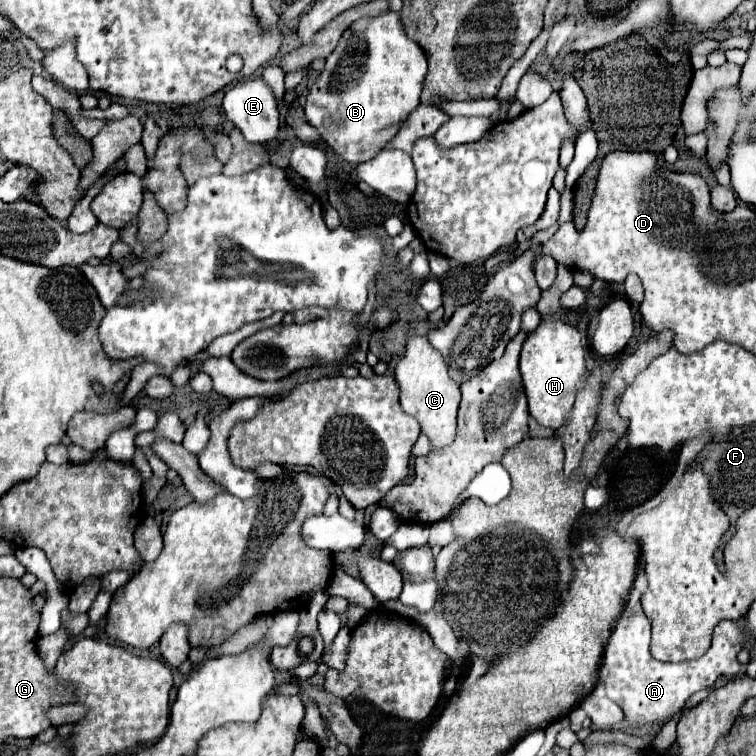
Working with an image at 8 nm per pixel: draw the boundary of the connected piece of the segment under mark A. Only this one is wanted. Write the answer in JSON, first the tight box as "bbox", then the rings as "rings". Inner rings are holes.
{"bbox":[604,614,746,726],"rings":[[[644,614],[620,616],[616,626],[612,628],[610,640],[604,650],[604,666],[608,670],[604,682],[606,696],[618,702],[618,706],[624,710],[626,722],[632,726],[654,724],[656,720],[664,720],[666,716],[680,712],[692,694],[696,694],[698,690],[712,688],[718,676],[736,674],[740,670],[736,656],[742,650],[744,638],[746,636],[740,630],[740,624],[732,620],[722,620],[714,628],[712,646],[704,656],[690,662],[660,662],[652,658],[648,650],[650,646],[648,618]]]}

